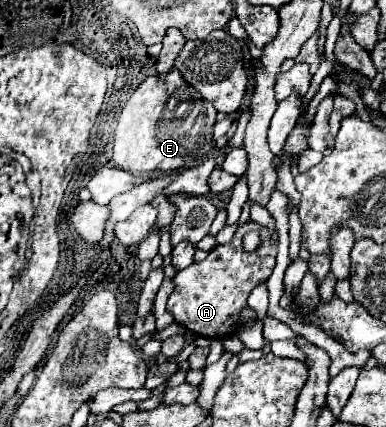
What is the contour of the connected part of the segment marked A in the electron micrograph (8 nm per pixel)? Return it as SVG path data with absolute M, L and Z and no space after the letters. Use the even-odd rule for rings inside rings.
M255 221L239 225L235 237L225 245L215 245L207 259L201 263L193 263L187 269L179 271L173 277L173 293L167 299L167 311L173 313L175 323L187 327L191 333L207 337L207 339L225 339L239 329L241 311L247 307L249 293L265 283L275 267L277 255L277 231L271 231ZM249 231L261 233L261 247L255 253L245 253L241 247L241 239Z

